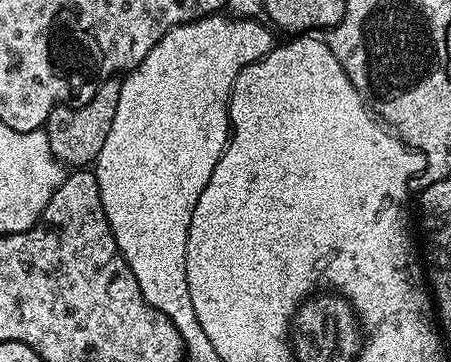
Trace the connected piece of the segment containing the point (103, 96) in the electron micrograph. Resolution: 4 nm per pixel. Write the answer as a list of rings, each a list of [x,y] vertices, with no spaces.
[[[120,79],[107,80],[85,104],[59,104],[51,110],[51,114],[45,119],[44,130],[47,142],[51,142],[51,154],[55,154],[60,164],[73,170],[81,170],[96,161],[99,150],[103,150],[103,141],[107,139],[107,130],[111,130],[111,122],[115,122],[120,89]]]

